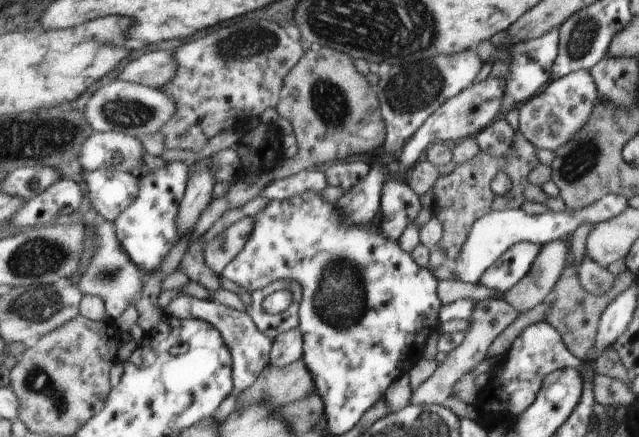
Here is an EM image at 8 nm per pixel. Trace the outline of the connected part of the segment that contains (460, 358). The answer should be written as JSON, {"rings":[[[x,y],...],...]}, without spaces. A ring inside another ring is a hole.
{"rings":[[[484,299],[474,303],[470,318],[469,329],[465,332],[462,342],[446,355],[443,362],[437,364],[434,374],[426,379],[415,391],[412,392],[410,403],[412,405],[435,404],[448,407],[460,420],[479,420],[480,411],[475,405],[468,402],[460,402],[452,390],[452,387],[463,374],[472,371],[482,360],[492,344],[492,341],[509,325],[516,320],[520,313],[513,309],[502,299]]]}

